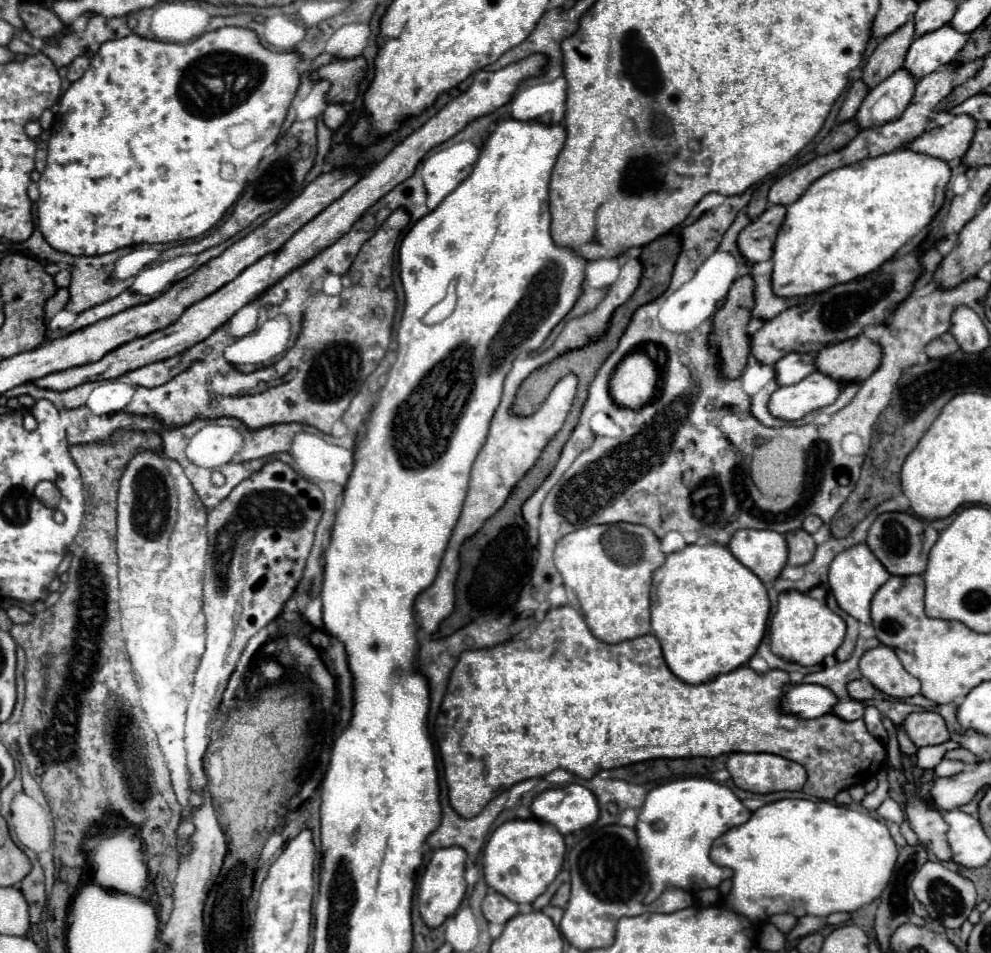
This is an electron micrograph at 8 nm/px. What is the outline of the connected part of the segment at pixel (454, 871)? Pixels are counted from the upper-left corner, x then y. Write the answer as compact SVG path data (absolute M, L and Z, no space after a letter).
M444 847L436 849L432 859L428 861L422 881L418 885L418 909L428 927L438 927L450 917L462 903L466 895L466 881L464 881L464 861L466 851L462 847Z

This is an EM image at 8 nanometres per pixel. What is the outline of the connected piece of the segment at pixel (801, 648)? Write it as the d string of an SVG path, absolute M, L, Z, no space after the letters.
M800 591L780 593L778 611L770 621L770 645L774 655L798 665L818 665L826 655L832 655L840 647L844 633L846 623L842 617L830 611L826 603L820 603Z

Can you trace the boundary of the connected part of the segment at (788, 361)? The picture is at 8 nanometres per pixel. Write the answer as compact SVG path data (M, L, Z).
M788 353L776 363L776 383L778 385L794 385L802 381L806 375L814 373L814 355L810 353Z

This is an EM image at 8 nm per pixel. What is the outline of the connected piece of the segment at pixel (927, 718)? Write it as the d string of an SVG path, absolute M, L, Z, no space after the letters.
M936 711L910 713L902 727L910 733L910 737L916 743L916 747L940 745L940 743L950 739L946 723L944 723L944 719Z

